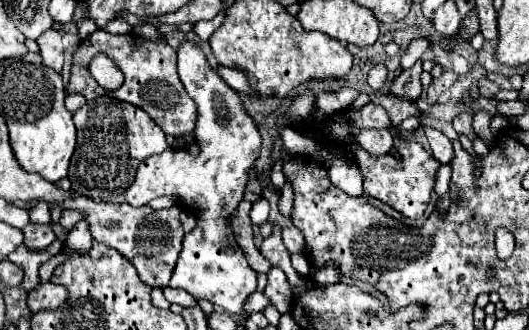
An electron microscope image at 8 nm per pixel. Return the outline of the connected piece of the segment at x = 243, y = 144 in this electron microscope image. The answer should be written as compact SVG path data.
M183 42L179 48L177 72L183 88L197 104L195 138L199 154L191 156L189 150L167 148L165 152L143 160L135 182L125 192L125 200L131 206L145 206L153 198L173 196L179 206L197 214L197 226L183 238L183 250L169 286L187 290L195 300L207 298L225 312L243 314L245 300L257 290L257 274L249 268L243 250L233 236L229 218L243 200L249 172L259 158L261 134L253 118L245 112L239 94L211 70L201 48Z

